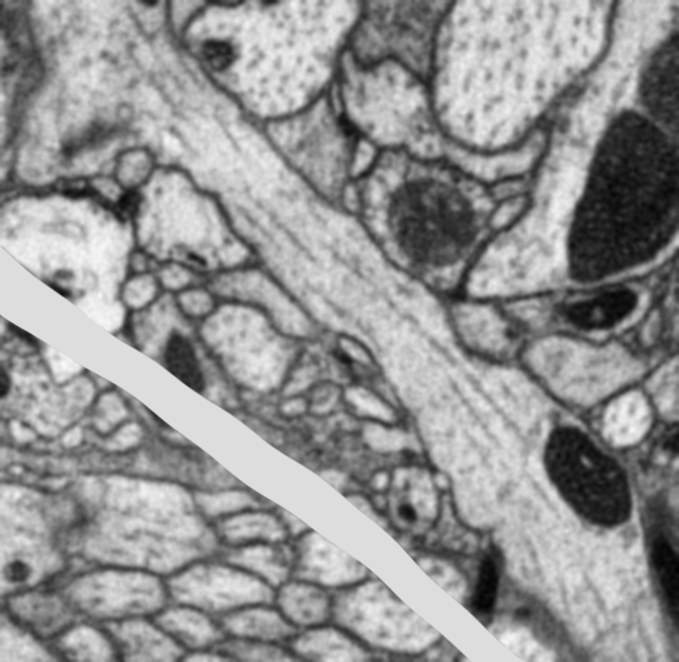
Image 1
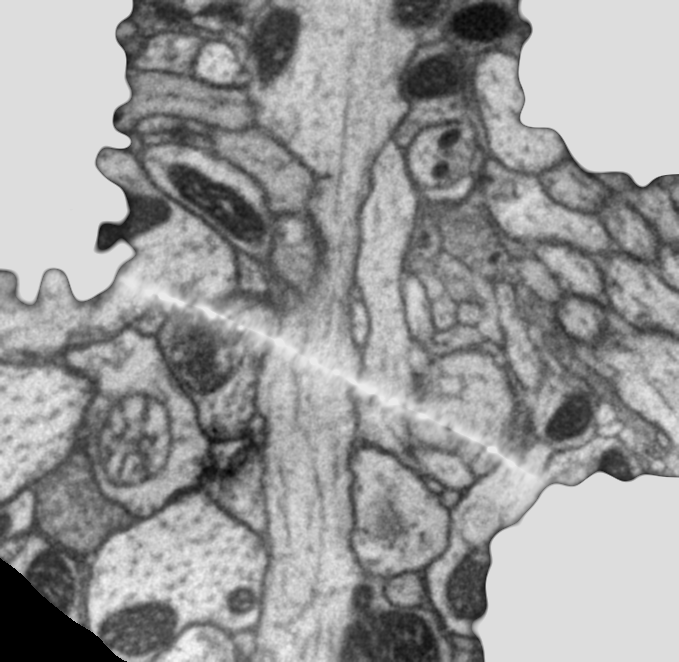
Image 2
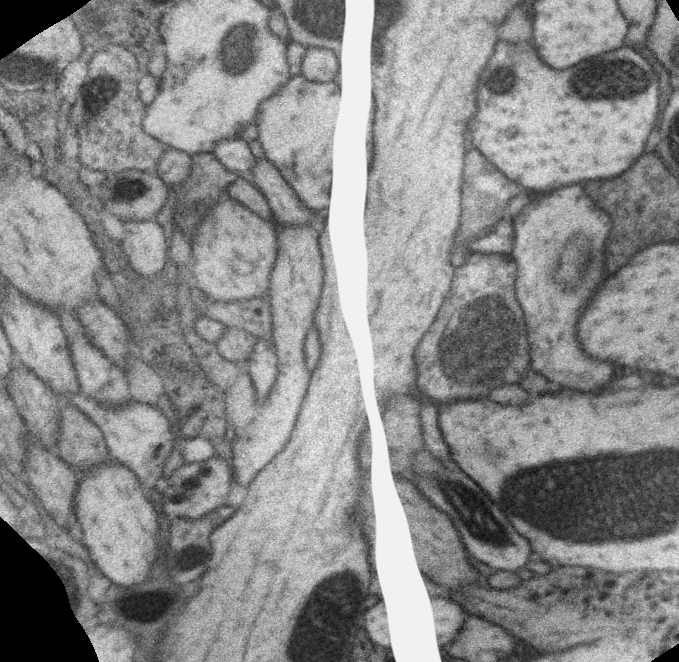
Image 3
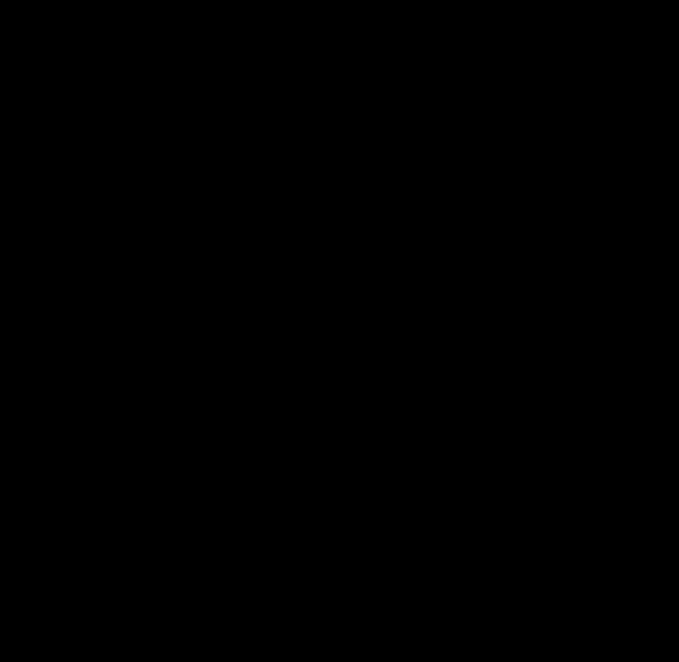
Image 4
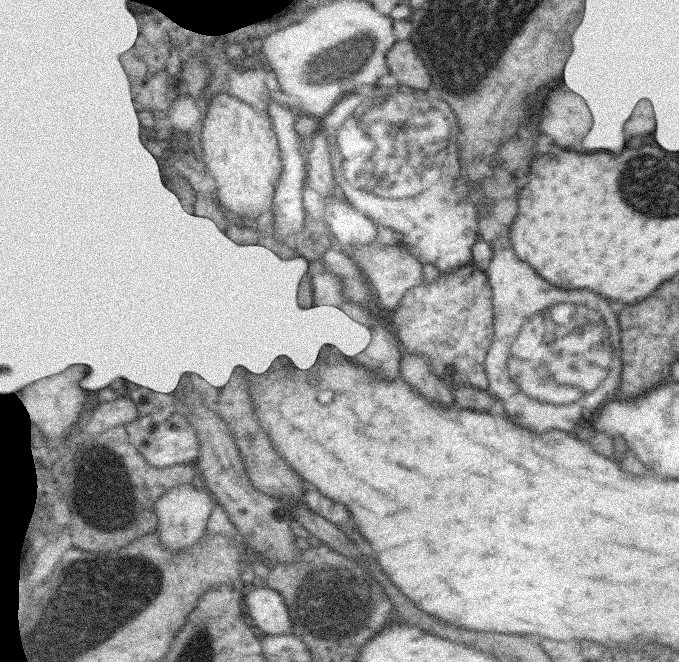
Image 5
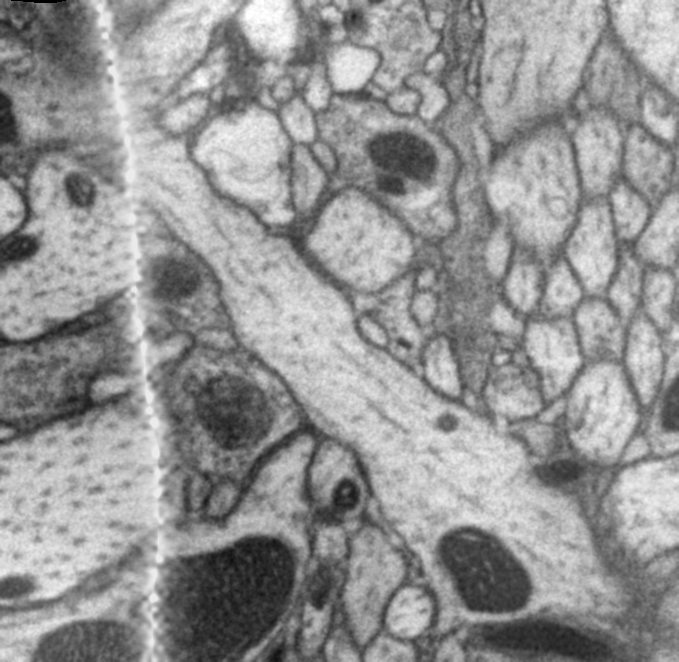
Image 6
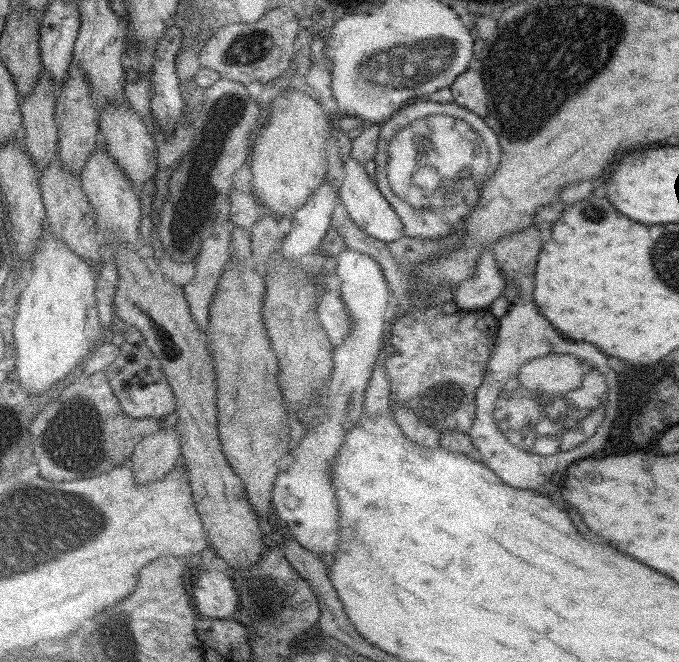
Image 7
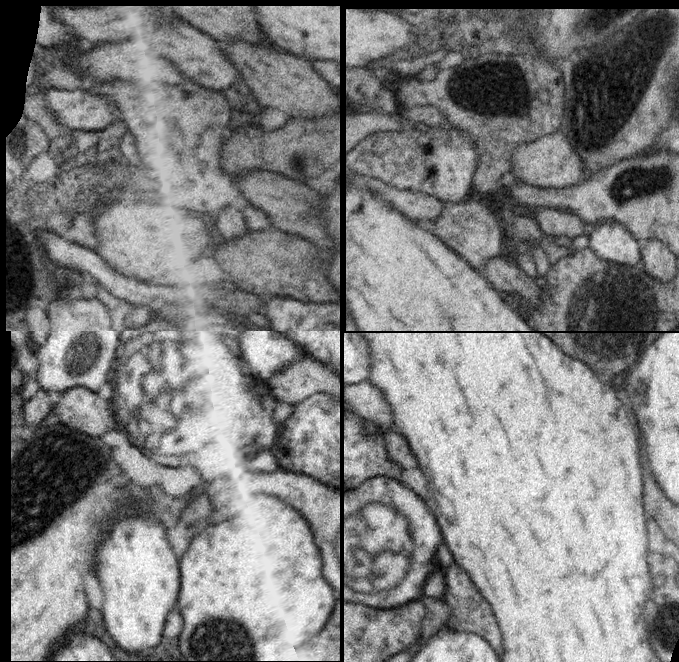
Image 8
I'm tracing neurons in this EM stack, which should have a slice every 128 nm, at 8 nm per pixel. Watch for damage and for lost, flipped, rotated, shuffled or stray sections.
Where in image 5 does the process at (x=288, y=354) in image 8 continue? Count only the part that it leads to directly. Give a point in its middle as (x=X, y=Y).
(x=350, y=228)

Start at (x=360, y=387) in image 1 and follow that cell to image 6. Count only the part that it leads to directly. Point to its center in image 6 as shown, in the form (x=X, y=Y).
(x=440, y=371)

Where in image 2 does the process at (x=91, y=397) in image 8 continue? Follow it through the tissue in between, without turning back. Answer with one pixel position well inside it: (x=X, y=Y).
(x=405, y=590)

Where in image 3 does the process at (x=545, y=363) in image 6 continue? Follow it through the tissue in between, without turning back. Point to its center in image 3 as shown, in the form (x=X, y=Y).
(x=138, y=437)

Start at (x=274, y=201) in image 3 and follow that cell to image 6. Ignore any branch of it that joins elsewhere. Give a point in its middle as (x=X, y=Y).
(x=298, y=121)

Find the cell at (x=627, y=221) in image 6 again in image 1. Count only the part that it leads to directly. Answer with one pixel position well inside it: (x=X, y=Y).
(x=195, y=629)

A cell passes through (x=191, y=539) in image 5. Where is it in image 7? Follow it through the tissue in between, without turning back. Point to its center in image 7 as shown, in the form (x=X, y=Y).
(x=154, y=457)

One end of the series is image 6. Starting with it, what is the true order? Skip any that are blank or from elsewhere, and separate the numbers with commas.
6, 1, 3, 2, 7, 5, 8

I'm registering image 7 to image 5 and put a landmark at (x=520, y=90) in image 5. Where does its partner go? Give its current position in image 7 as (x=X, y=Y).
(x=573, y=141)

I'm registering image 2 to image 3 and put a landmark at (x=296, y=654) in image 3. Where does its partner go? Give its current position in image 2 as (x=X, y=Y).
(x=293, y=16)

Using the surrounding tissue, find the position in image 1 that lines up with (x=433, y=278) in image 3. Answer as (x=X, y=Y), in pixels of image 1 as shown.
(x=343, y=232)

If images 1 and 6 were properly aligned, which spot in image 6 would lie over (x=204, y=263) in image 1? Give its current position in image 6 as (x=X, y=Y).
(x=287, y=175)

